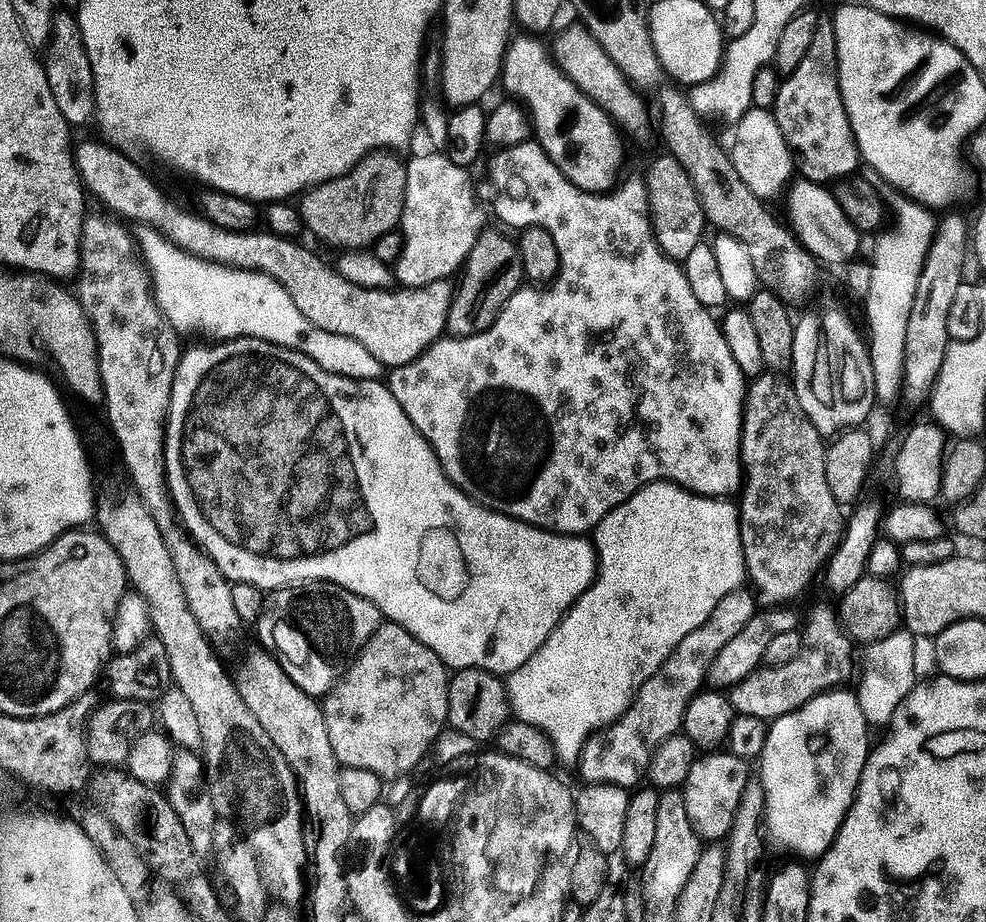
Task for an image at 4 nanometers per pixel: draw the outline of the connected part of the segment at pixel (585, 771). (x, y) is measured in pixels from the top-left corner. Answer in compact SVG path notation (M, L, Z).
M739 588L715 607L714 613L703 626L682 640L675 653L670 654L667 662L660 667L658 674L640 687L640 693L628 709L584 743L578 771L585 785L613 784L632 790L647 777L652 755L658 746L683 729L685 710L693 697L703 689L714 658L750 622L757 608L753 593L749 589Z

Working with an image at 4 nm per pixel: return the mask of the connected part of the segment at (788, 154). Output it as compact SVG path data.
M753 107L739 121L734 132L736 138L730 155L738 176L756 197L765 202L772 202L772 199L787 191L796 174L792 151L789 150L781 127L778 126L775 113Z

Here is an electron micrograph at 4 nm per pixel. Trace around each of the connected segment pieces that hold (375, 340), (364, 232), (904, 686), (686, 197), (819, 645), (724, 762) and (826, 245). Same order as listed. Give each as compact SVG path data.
M107 143L75 145L76 168L80 171L80 178L84 187L93 197L96 196L119 217L137 220L140 224L149 224L157 228L176 247L187 252L189 256L197 260L211 260L214 264L225 264L227 268L245 268L248 272L265 272L275 283L282 287L294 298L294 306L302 310L305 318L318 330L326 330L335 336L346 338L353 345L361 344L374 359L380 364L385 364L388 370L404 368L413 364L415 360L424 355L433 344L448 331L448 315L452 309L454 299L453 285L446 280L439 280L425 288L404 288L397 290L381 290L378 288L363 288L354 286L354 282L348 282L342 278L342 274L335 267L324 264L323 260L315 256L308 248L296 244L295 239L285 238L271 234L269 231L253 230L250 232L228 232L225 228L219 228L211 220L195 211L183 212L176 204L168 201L168 196L131 160L127 151Z
M388 150L373 152L363 164L357 164L344 176L319 184L316 188L310 188L303 193L298 200L298 211L301 220L304 221L305 229L309 233L312 231L322 243L329 244L332 248L340 248L341 253L372 250L384 235L397 231L404 218L404 203L408 189L408 164L400 161L396 156L399 155Z
M897 630L894 635L876 641L875 644L867 647L864 656L864 672L860 680L860 686L856 688L859 698L859 705L862 714L865 715L871 727L891 725L893 717L902 702L916 687L918 677L916 677L916 644L917 637L907 630Z
M671 154L663 155L653 162L652 169L646 175L650 219L660 249L676 263L686 264L696 246L703 243L708 223L690 174L686 174L682 162L678 162Z
M820 604L808 616L808 625L803 625L802 640L812 652L817 652L824 659L824 669L800 668L799 663L787 664L781 668L761 667L746 677L735 688L731 689L730 699L732 707L741 716L758 718L767 722L781 720L796 712L799 708L809 704L815 696L835 689L843 680L852 676L852 648L853 641L838 627L838 612L835 607L827 608Z
M720 754L701 755L685 776L682 789L684 806L692 829L704 842L718 842L729 835L737 823L743 792L750 779L749 765L745 761L731 754L716 755Z
M808 180L797 181L789 191L791 227L797 240L812 258L819 263L850 264L858 257L862 234L848 218L845 211L839 206L835 195L825 186L810 183Z

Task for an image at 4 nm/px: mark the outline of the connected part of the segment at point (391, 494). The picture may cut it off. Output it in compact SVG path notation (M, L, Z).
M241 338L215 346L217 348L188 348L180 359L166 419L166 484L169 489L180 488L180 492L171 494L170 500L178 509L188 536L232 584L249 584L264 594L309 582L336 584L370 601L385 621L414 634L414 638L434 650L449 669L481 668L501 678L526 666L561 620L590 590L598 571L595 543L584 536L561 536L558 532L545 532L503 516L477 504L461 488L455 488L442 470L431 444L416 431L387 383L364 380L359 384L356 380L348 380L347 375L336 376L318 367L309 356L279 348L277 344L267 344L265 340Z

